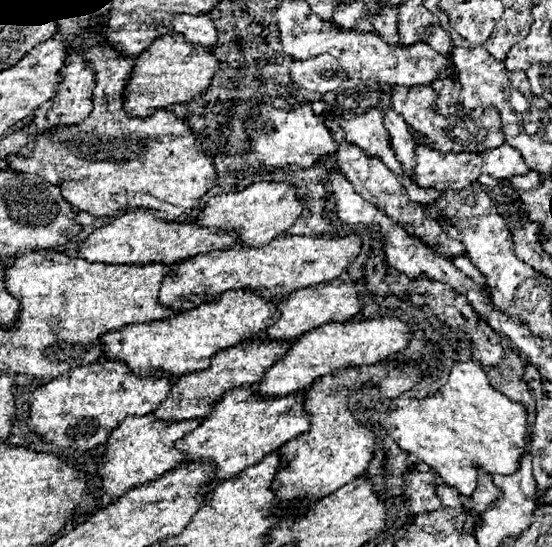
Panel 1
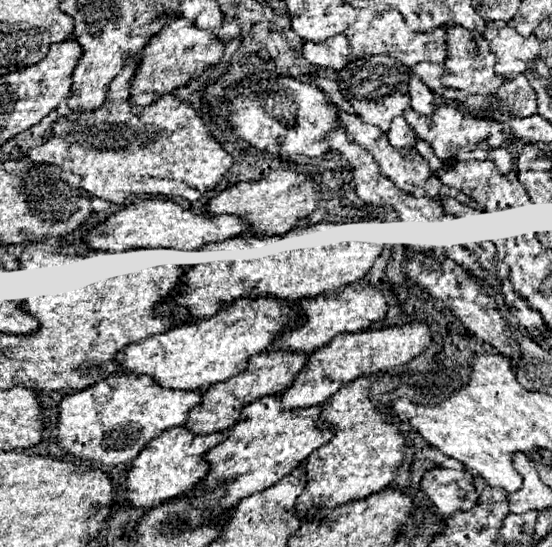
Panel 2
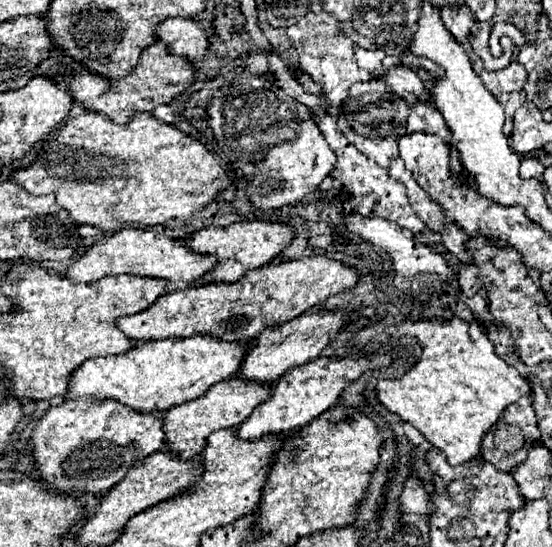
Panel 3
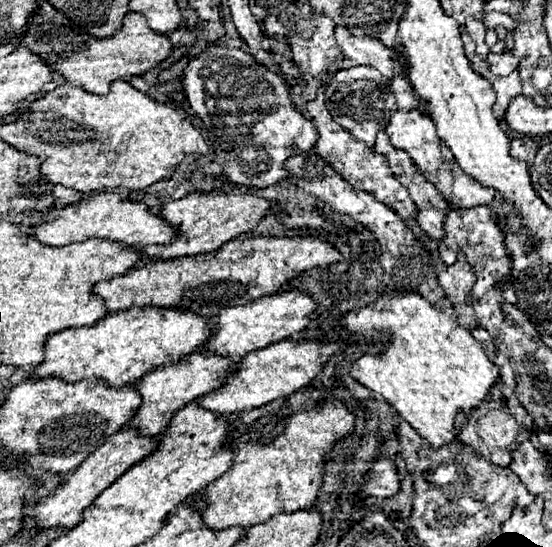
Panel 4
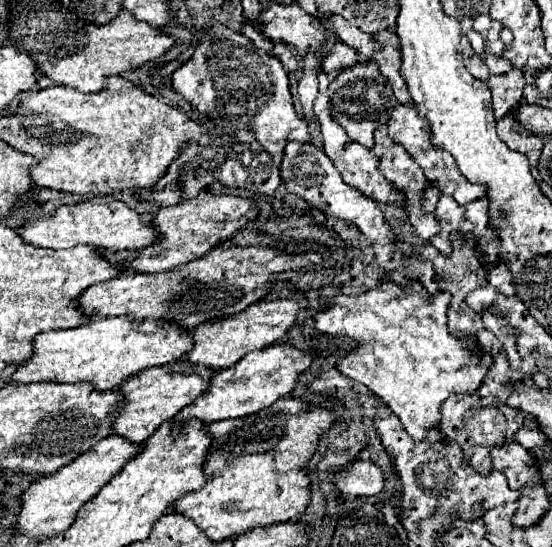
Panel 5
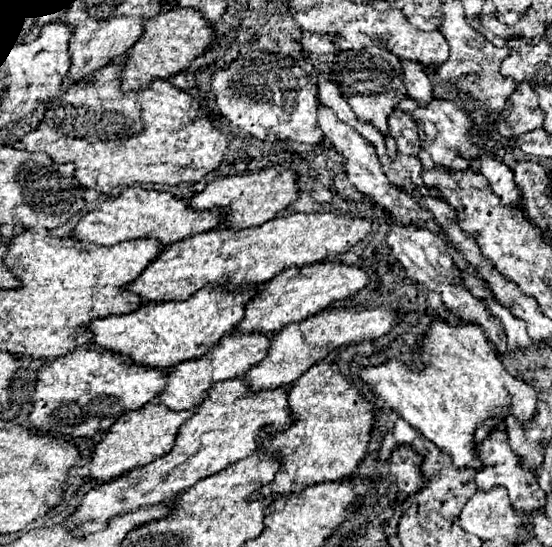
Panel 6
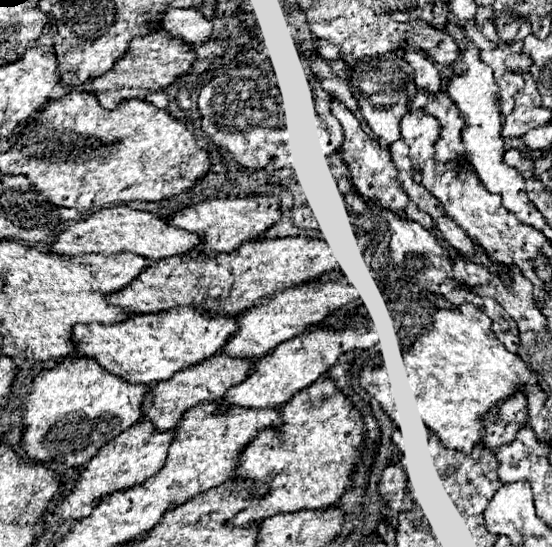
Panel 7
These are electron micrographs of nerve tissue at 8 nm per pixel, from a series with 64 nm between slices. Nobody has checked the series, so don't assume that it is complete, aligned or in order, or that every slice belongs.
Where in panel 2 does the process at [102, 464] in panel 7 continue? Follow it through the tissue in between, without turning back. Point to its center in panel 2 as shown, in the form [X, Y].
[170, 465]

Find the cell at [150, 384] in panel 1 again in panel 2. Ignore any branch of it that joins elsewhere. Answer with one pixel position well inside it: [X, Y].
[103, 426]

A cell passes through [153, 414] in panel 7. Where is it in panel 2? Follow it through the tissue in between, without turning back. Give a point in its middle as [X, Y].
[274, 372]

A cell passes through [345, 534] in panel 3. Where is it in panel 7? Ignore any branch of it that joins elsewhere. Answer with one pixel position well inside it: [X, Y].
[289, 545]

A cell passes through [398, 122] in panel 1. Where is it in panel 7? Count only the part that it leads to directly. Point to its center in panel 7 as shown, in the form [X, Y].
[426, 75]

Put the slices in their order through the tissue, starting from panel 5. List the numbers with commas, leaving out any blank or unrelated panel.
5, 4, 3, 7, 6, 2, 1

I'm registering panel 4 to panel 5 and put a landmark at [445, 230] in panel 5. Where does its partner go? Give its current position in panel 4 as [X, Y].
[444, 230]

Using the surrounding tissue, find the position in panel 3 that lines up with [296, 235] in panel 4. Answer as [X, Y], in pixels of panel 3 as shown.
[305, 263]

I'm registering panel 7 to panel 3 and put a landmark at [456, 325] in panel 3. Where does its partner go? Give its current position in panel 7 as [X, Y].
[444, 301]

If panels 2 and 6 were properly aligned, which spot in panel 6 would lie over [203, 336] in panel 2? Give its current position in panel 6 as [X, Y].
[185, 315]

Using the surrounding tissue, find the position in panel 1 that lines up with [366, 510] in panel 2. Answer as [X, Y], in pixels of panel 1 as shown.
[331, 507]

